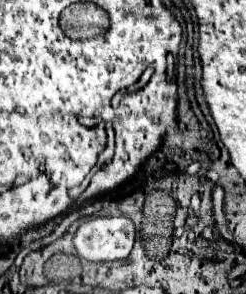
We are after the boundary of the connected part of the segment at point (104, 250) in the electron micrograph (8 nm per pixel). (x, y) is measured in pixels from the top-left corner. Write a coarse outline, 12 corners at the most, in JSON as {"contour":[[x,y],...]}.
{"contour":[[91,217],[73,237],[87,261],[127,259],[129,217]]}

